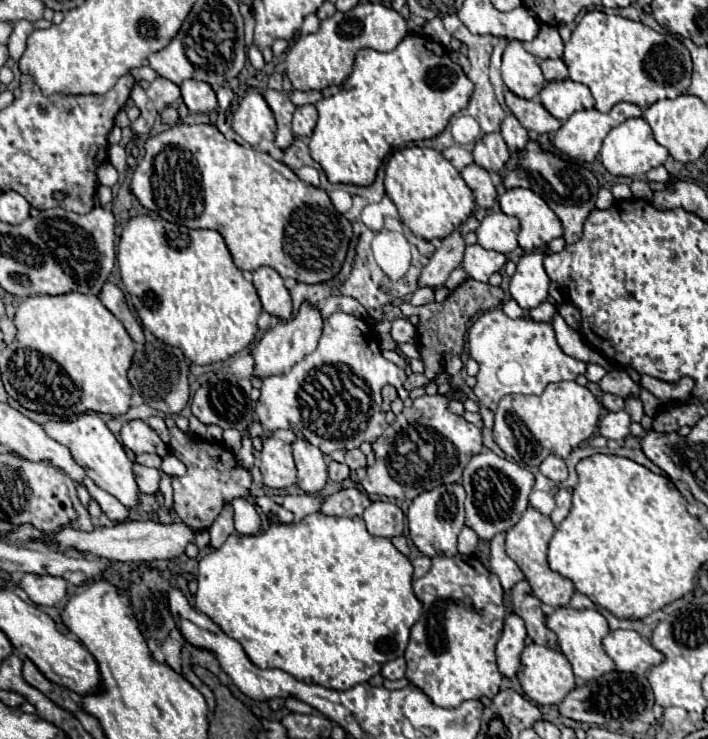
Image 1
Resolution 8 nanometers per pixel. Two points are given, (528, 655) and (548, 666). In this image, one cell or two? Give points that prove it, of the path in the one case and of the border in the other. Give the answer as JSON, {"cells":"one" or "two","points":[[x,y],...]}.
{"cells":"one","points":[[537,660]]}

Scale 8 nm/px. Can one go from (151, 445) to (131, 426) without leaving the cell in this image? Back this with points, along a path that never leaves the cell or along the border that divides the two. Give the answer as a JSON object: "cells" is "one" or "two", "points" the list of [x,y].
{"cells":"one","points":[[143,436]]}

